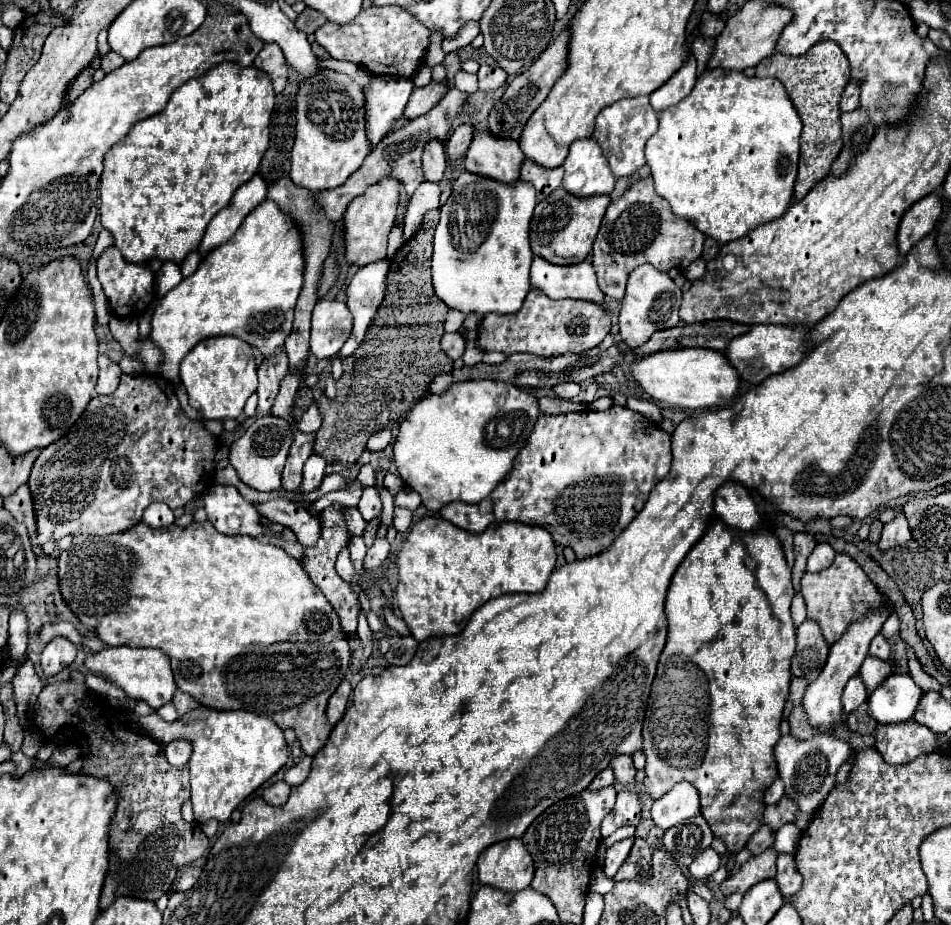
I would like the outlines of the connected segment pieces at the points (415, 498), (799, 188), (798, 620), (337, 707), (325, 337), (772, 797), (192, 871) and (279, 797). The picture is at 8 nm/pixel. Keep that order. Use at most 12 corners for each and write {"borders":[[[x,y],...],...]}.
{"borders":[[[403,487],[395,493],[395,507],[413,511],[421,505],[415,491]],[[833,41],[775,53],[757,77],[783,81],[803,123],[795,199],[841,151],[849,61]],[[801,591],[795,593],[791,616],[795,625],[805,621],[805,601]],[[347,681],[337,687],[327,705],[331,725],[343,717],[349,703],[351,685]],[[319,299],[311,317],[311,353],[329,359],[351,335],[345,303]],[[777,777],[765,791],[765,803],[783,797],[783,785]],[[185,869],[175,891],[187,891],[197,883],[201,869]],[[277,781],[263,791],[269,805],[283,805],[291,787]]]}

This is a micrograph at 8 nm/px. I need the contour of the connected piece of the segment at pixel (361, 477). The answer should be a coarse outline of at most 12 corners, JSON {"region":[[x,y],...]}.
{"region":[[363,465],[357,481],[364,487],[375,485],[375,471]]}

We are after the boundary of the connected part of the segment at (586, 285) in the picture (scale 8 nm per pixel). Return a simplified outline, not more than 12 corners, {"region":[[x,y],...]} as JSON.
{"region":[[533,257],[531,287],[551,299],[601,303],[589,261],[553,265]]}

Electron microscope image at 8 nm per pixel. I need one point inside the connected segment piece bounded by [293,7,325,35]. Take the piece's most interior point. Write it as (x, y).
(309, 20)

